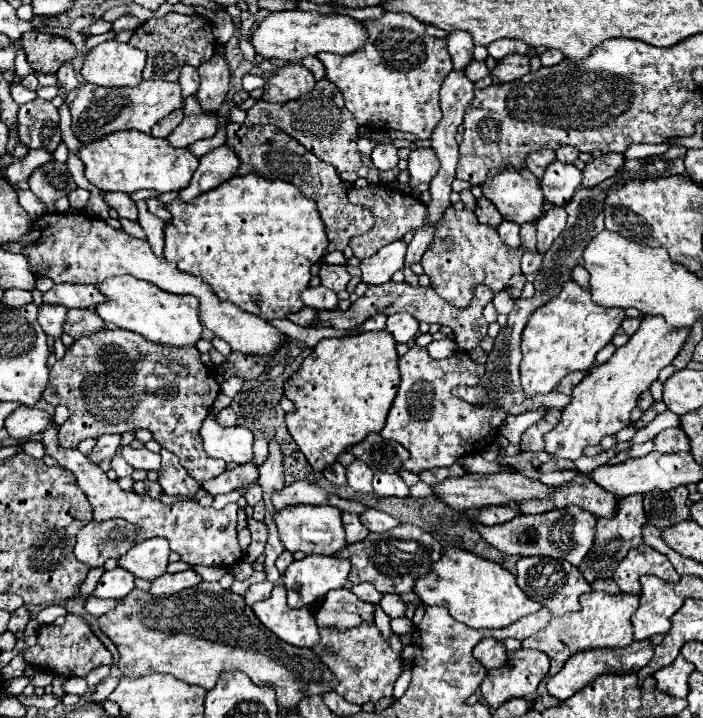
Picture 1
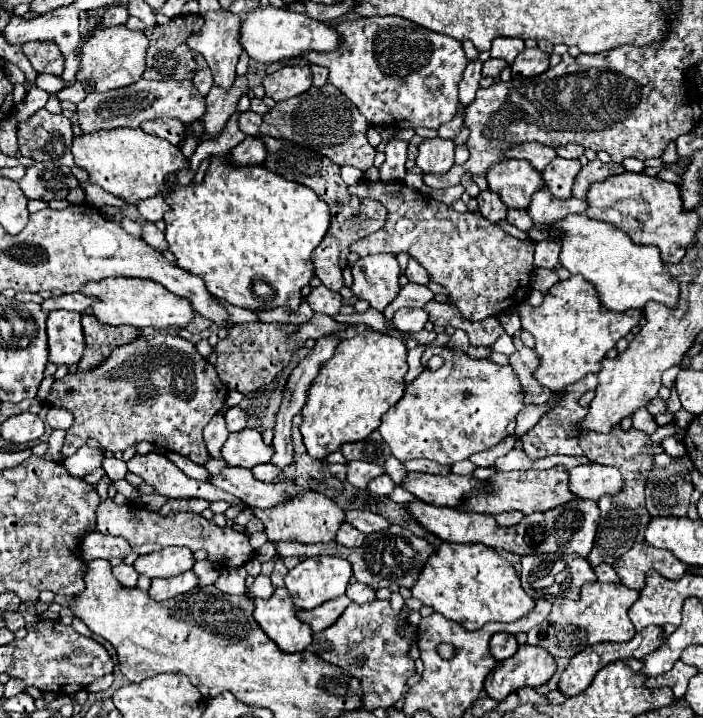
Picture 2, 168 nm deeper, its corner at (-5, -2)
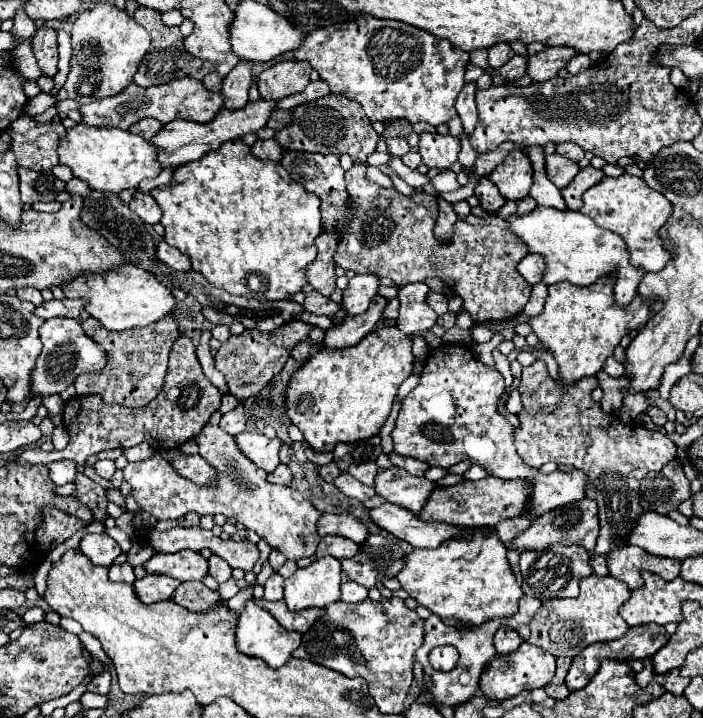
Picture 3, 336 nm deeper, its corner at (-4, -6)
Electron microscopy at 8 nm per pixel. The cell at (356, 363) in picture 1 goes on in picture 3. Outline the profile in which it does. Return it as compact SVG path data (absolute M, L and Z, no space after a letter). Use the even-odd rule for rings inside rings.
M395 326L379 328L367 334L359 344L351 348L341 348L341 350L321 348L305 362L305 366L299 372L293 374L287 386L287 414L291 422L303 430L305 442L315 452L333 452L337 442L367 440L379 434L381 426L385 424L391 412L393 398L397 396L397 388L413 372L413 360L415 356L411 352L411 338L401 334Z

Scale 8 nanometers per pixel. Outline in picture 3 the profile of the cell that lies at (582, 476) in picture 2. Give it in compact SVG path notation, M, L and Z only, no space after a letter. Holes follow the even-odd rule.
M441 344L431 350L419 384L403 400L403 408L395 420L391 432L393 454L411 456L427 462L429 466L451 468L461 460L469 460L487 468L493 476L513 480L525 478L535 484L527 518L537 518L553 508L579 502L585 498L587 474L581 470L571 472L551 472L541 474L539 470L527 466L515 450L515 428L505 416L497 412L497 402L505 392L505 380L495 366L483 364L471 348L461 348L459 344Z

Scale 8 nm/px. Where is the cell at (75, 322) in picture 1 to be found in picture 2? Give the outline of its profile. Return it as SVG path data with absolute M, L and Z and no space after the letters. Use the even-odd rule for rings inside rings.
M92 314L82 316L82 326L84 326L84 336L86 336L86 350L84 350L84 358L78 364L78 372L86 372L100 366L116 346L130 344L140 338L138 328L108 326L108 324L102 324Z

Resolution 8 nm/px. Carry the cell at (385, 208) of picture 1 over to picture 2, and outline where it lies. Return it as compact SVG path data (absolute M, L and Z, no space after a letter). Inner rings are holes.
M364 180L348 188L352 194L378 200L388 210L384 228L354 242L350 250L360 258L378 252L394 256L406 252L428 270L432 282L446 288L450 302L460 308L466 320L476 322L496 316L502 310L516 308L532 292L530 278L534 272L534 244L530 240L508 236L498 224L484 220L478 212L460 214L442 202L432 202L406 184Z

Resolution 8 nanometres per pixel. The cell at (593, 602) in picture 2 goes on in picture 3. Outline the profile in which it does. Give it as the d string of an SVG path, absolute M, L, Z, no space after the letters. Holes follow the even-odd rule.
M595 574L589 578L581 578L579 586L581 592L577 598L543 602L531 622L531 644L549 650L549 654L553 656L575 658L590 643L617 640L627 634L627 622L617 612L619 606L623 606L623 602L631 596L629 586L613 576L599 578Z

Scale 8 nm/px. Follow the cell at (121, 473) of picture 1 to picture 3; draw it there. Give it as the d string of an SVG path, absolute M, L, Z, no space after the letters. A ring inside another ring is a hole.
M99 460L97 464L95 464L95 472L101 476L101 478L111 478L113 474L115 474L115 462L113 460Z

